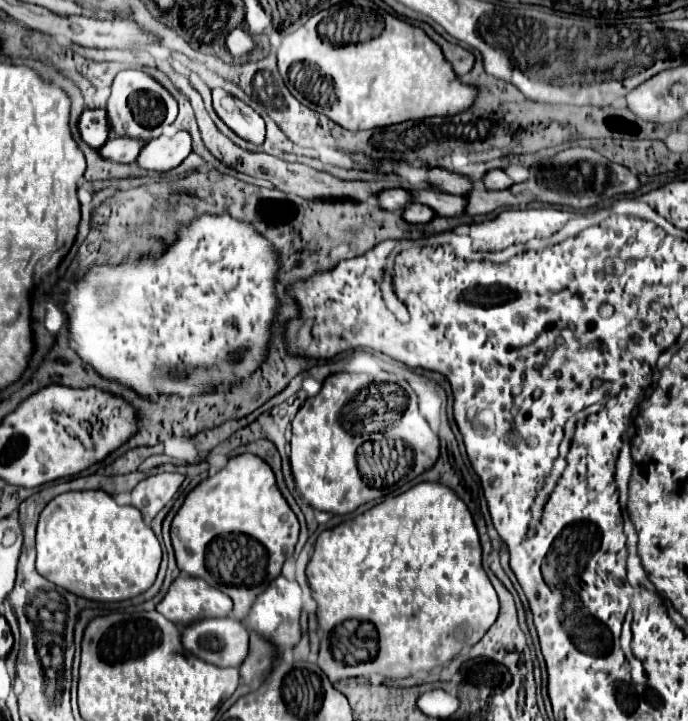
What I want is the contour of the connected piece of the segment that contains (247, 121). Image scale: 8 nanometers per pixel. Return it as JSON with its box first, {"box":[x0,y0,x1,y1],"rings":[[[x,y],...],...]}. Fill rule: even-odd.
{"box":[213,90,265,144],"rings":[[[213,90],[213,108],[217,116],[243,140],[253,144],[263,144],[265,122],[263,118],[247,106],[243,100],[229,96],[225,90]]]}

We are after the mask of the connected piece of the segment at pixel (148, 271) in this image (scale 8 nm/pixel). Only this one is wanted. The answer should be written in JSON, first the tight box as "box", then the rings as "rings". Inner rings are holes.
{"box":[69,214,279,398],"rings":[[[205,214],[201,218],[193,219],[189,225],[178,225],[177,239],[175,244],[169,248],[169,252],[161,258],[151,260],[149,256],[141,256],[139,262],[129,260],[121,266],[95,266],[91,268],[91,272],[75,282],[71,286],[71,294],[69,294],[69,302],[73,306],[73,312],[69,314],[69,330],[71,330],[71,340],[73,346],[77,350],[77,354],[89,362],[99,374],[107,376],[107,378],[115,378],[121,384],[133,388],[135,392],[139,392],[141,396],[149,396],[155,398],[157,394],[181,394],[181,396],[193,396],[193,394],[203,394],[213,390],[219,382],[233,382],[239,380],[247,374],[251,374],[255,368],[261,366],[265,354],[267,354],[267,342],[271,338],[269,334],[269,324],[273,320],[275,314],[275,306],[277,306],[277,298],[275,298],[275,276],[279,270],[279,254],[277,250],[255,232],[255,228],[247,222],[239,222],[235,218],[231,218],[229,214],[219,214],[219,216],[211,216]]]}

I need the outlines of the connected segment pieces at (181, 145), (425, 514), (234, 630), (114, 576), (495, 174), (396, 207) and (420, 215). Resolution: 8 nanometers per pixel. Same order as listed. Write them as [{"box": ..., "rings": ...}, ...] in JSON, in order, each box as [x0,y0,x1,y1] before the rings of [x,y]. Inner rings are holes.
[{"box":[137,132,191,172],"rings":[[[177,132],[173,138],[159,136],[143,146],[143,152],[137,156],[137,164],[149,172],[167,172],[177,168],[183,158],[191,152],[191,136],[189,132]]]},{"box":[305,482,499,682],"rings":[[[421,482],[407,492],[385,499],[365,514],[321,532],[305,572],[311,596],[317,602],[319,628],[323,630],[319,668],[331,682],[369,674],[399,680],[421,670],[429,672],[447,664],[465,646],[477,644],[499,614],[497,594],[481,566],[475,522],[463,500],[443,484]],[[359,624],[373,624],[375,628],[377,650],[373,650],[373,656],[361,658],[361,646],[367,646],[367,640],[361,640]]]},{"box":[183,618,249,668],"rings":[[[211,618],[199,620],[183,630],[183,646],[197,658],[211,662],[219,668],[239,668],[249,654],[249,632],[235,618]]]},{"box":[37,490,159,602],"rings":[[[103,490],[59,494],[41,512],[37,526],[37,572],[67,592],[97,602],[121,602],[147,592],[157,578],[159,564],[159,540],[153,530],[143,524],[141,512],[133,506],[119,506],[113,496]]]},{"box":[483,168,513,190],"rings":[[[495,168],[495,170],[489,170],[489,172],[485,174],[483,184],[485,184],[487,190],[507,190],[507,188],[513,184],[513,180],[511,180],[503,170]]]},{"box":[377,188,411,212],"rings":[[[393,188],[393,190],[381,190],[377,194],[377,202],[383,210],[391,210],[391,212],[399,212],[403,206],[407,206],[411,202],[411,194],[409,190],[403,188]]]},{"box":[403,204,433,224],"rings":[[[409,204],[407,208],[403,208],[403,220],[411,222],[411,224],[425,224],[433,218],[433,210],[429,206],[423,204]]]}]

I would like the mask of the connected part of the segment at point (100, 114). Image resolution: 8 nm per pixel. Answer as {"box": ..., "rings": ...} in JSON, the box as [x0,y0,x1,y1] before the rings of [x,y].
{"box":[79,110,109,148],"rings":[[[83,110],[79,116],[79,134],[85,144],[91,148],[101,148],[107,142],[109,136],[109,124],[107,124],[107,112],[105,110]]]}

